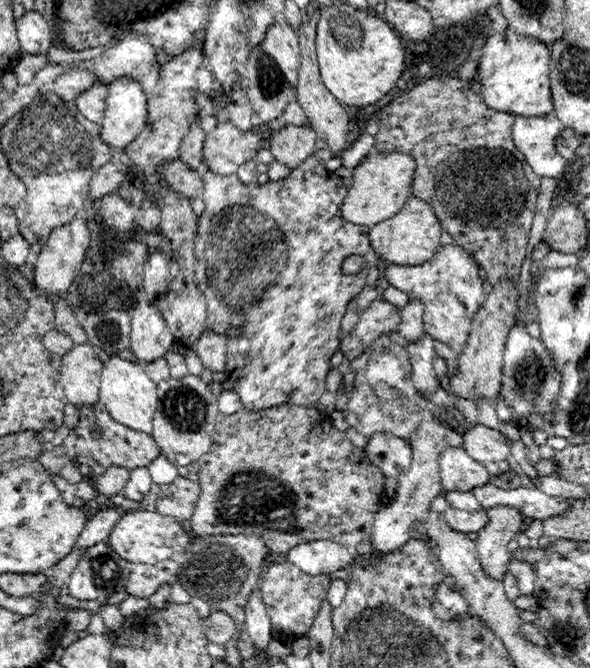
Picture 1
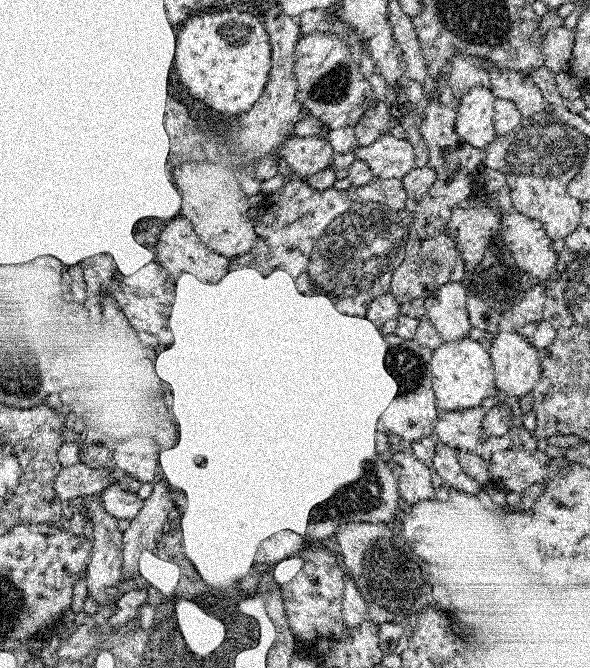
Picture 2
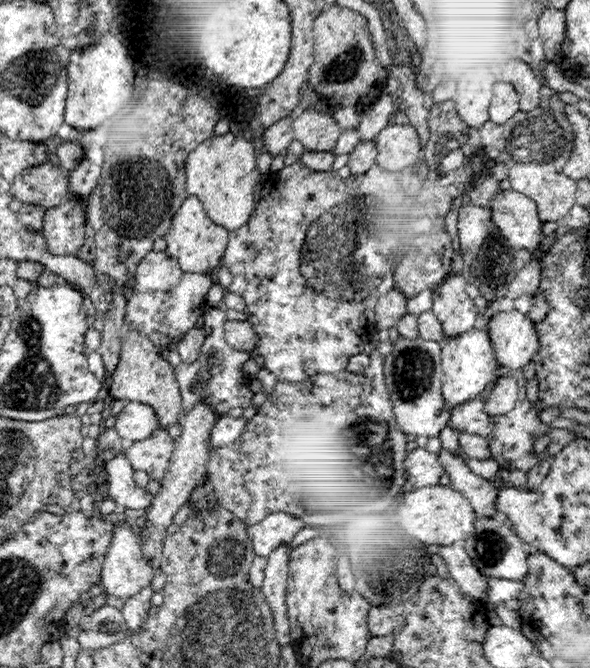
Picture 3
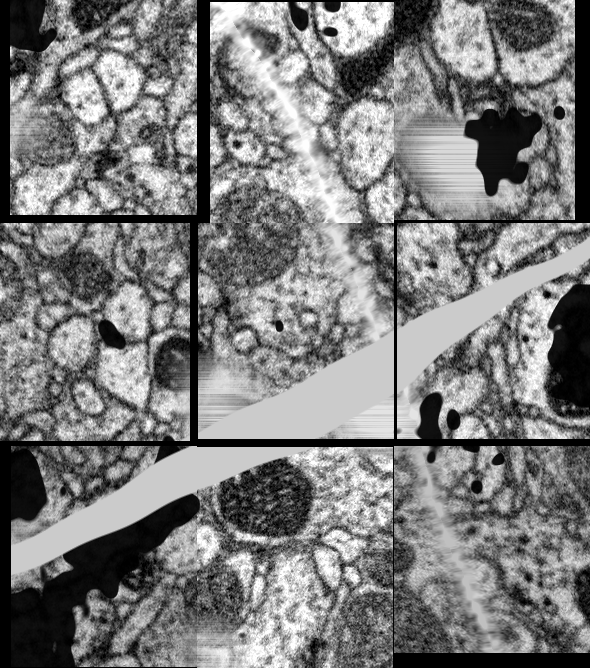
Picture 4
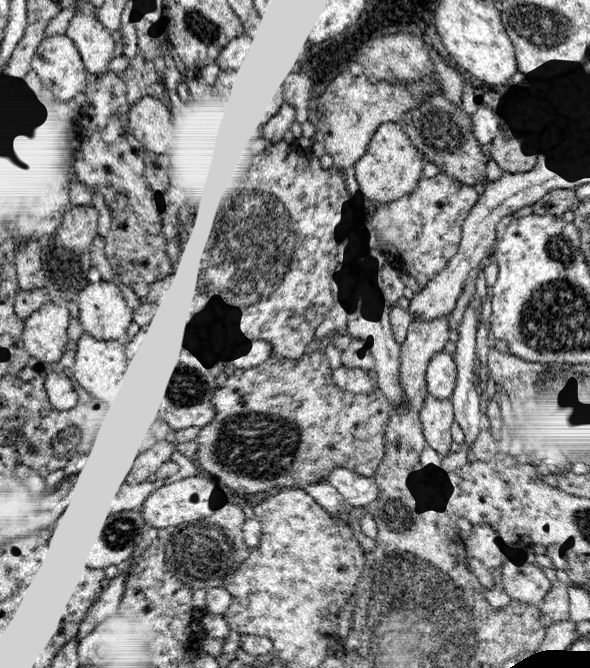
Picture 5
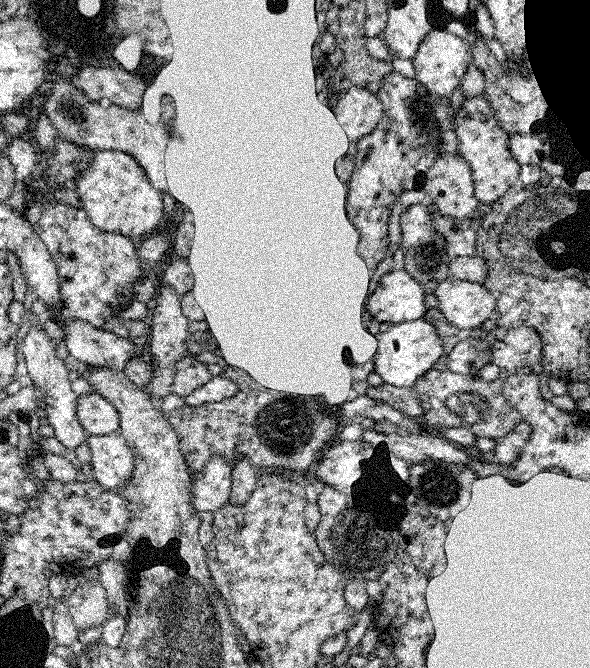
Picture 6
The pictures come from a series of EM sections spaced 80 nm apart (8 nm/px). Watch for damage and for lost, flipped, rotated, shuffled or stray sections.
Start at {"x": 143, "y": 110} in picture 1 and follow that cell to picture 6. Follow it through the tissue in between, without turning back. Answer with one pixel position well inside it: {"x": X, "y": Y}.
{"x": 410, "y": 15}

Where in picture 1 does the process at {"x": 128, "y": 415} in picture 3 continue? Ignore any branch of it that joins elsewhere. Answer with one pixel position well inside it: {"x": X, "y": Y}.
{"x": 486, "y": 444}

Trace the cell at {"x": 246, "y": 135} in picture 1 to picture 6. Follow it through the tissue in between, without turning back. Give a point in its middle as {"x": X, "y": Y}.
{"x": 354, "y": 114}

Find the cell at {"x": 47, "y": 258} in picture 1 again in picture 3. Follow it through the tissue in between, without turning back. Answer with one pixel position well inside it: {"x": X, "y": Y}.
{"x": 515, "y": 216}

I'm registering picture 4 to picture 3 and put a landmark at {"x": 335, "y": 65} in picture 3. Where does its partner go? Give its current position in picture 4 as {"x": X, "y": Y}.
{"x": 263, "y": 39}

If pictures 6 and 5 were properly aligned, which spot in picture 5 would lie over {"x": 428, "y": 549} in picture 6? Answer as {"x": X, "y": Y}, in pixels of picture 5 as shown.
{"x": 135, "y": 580}

